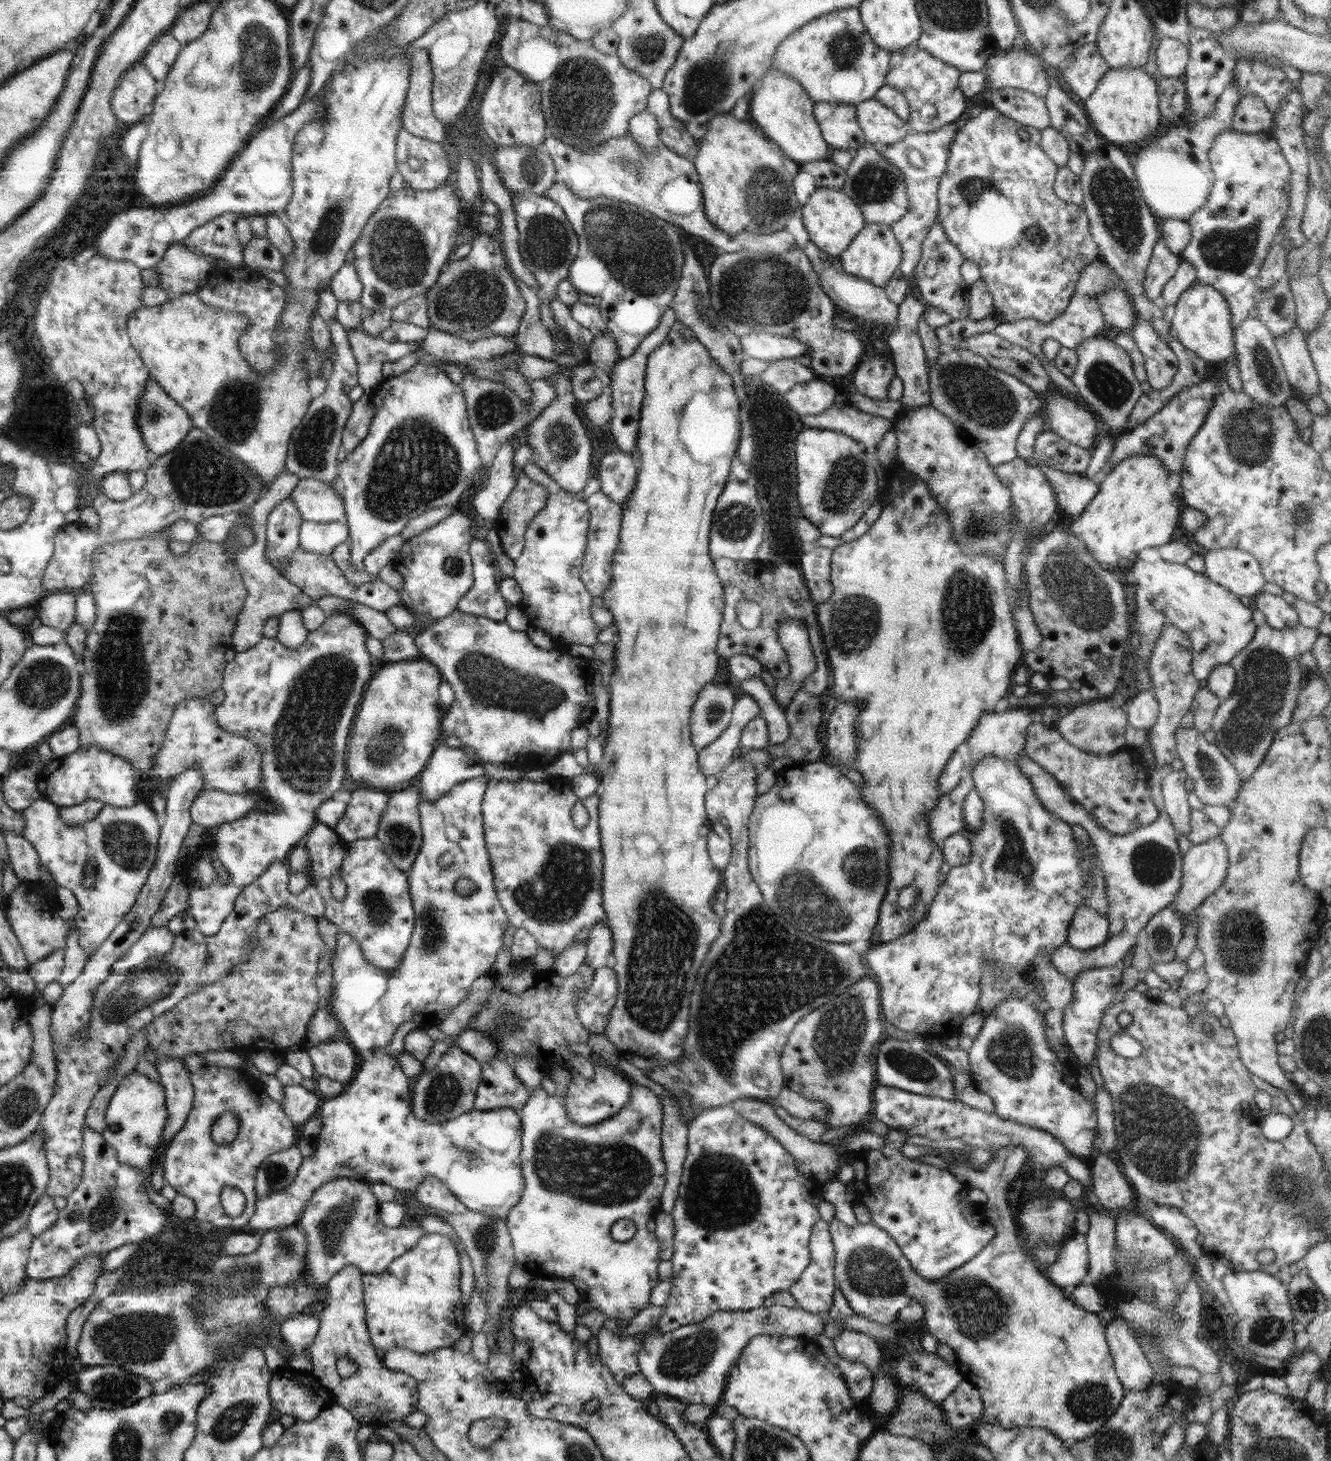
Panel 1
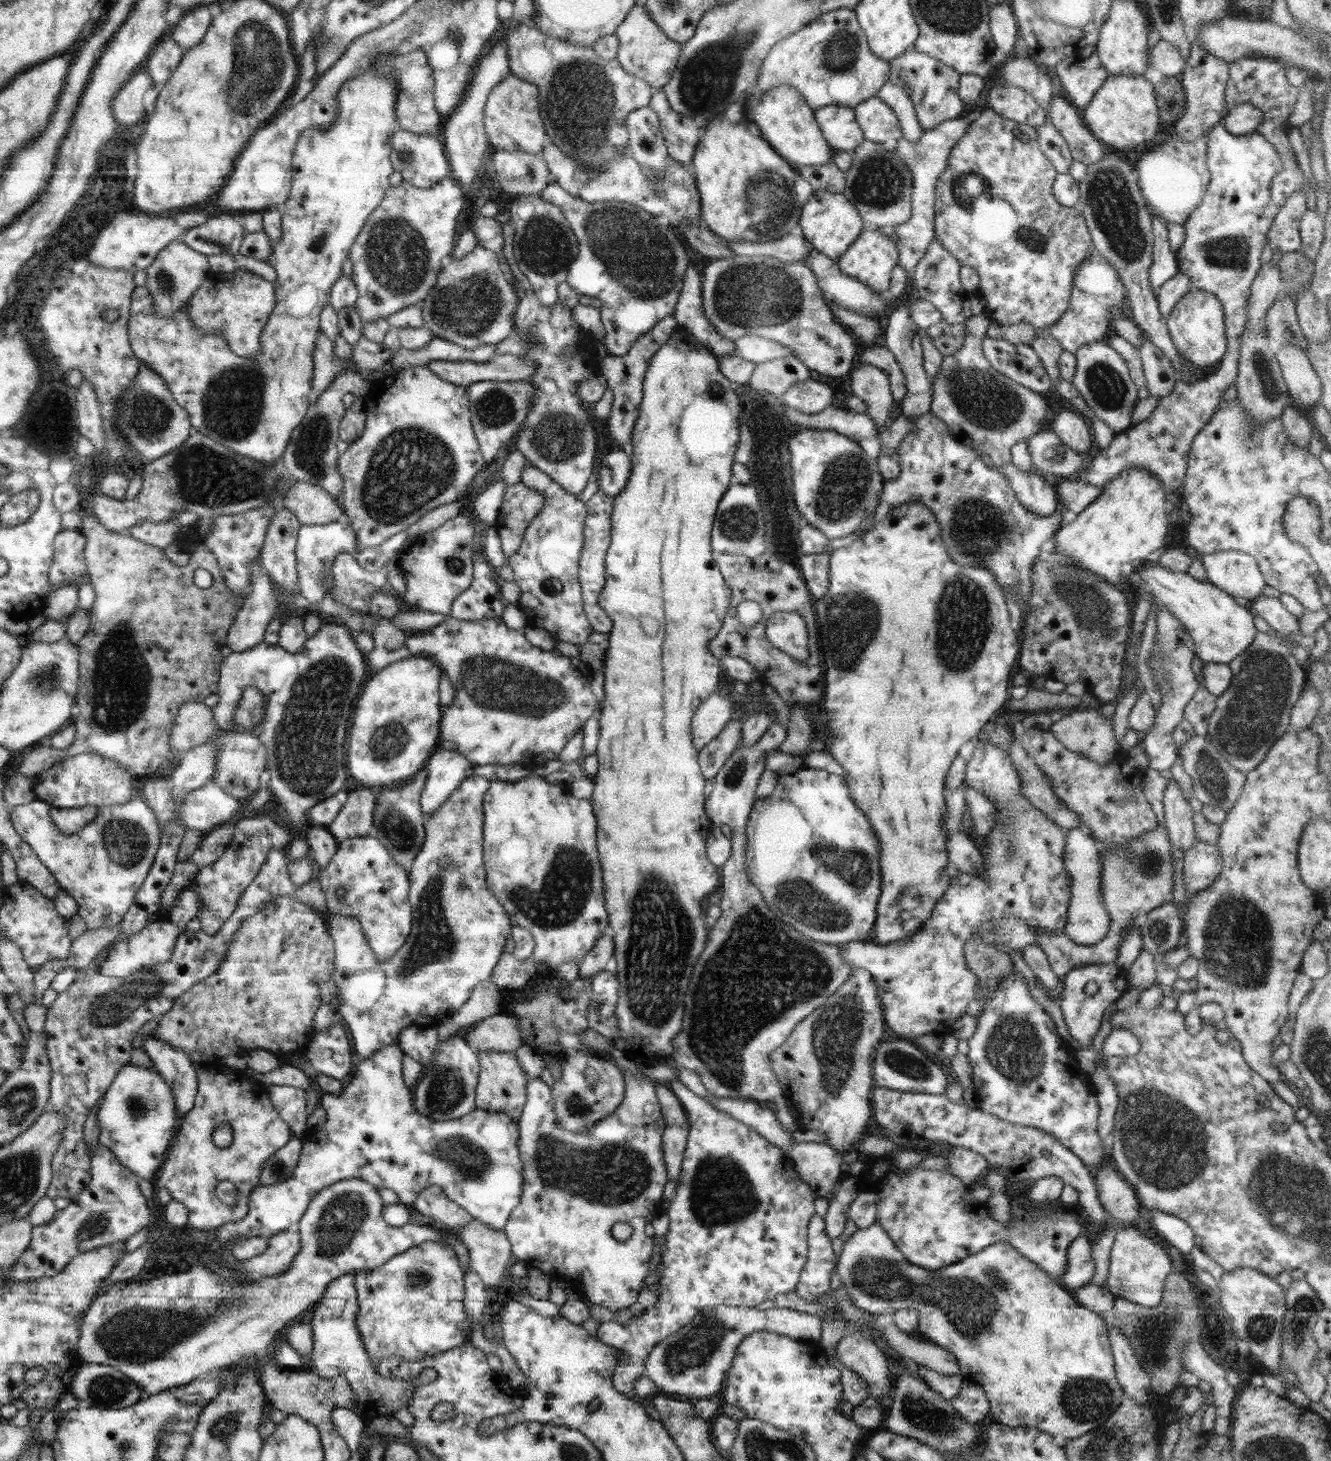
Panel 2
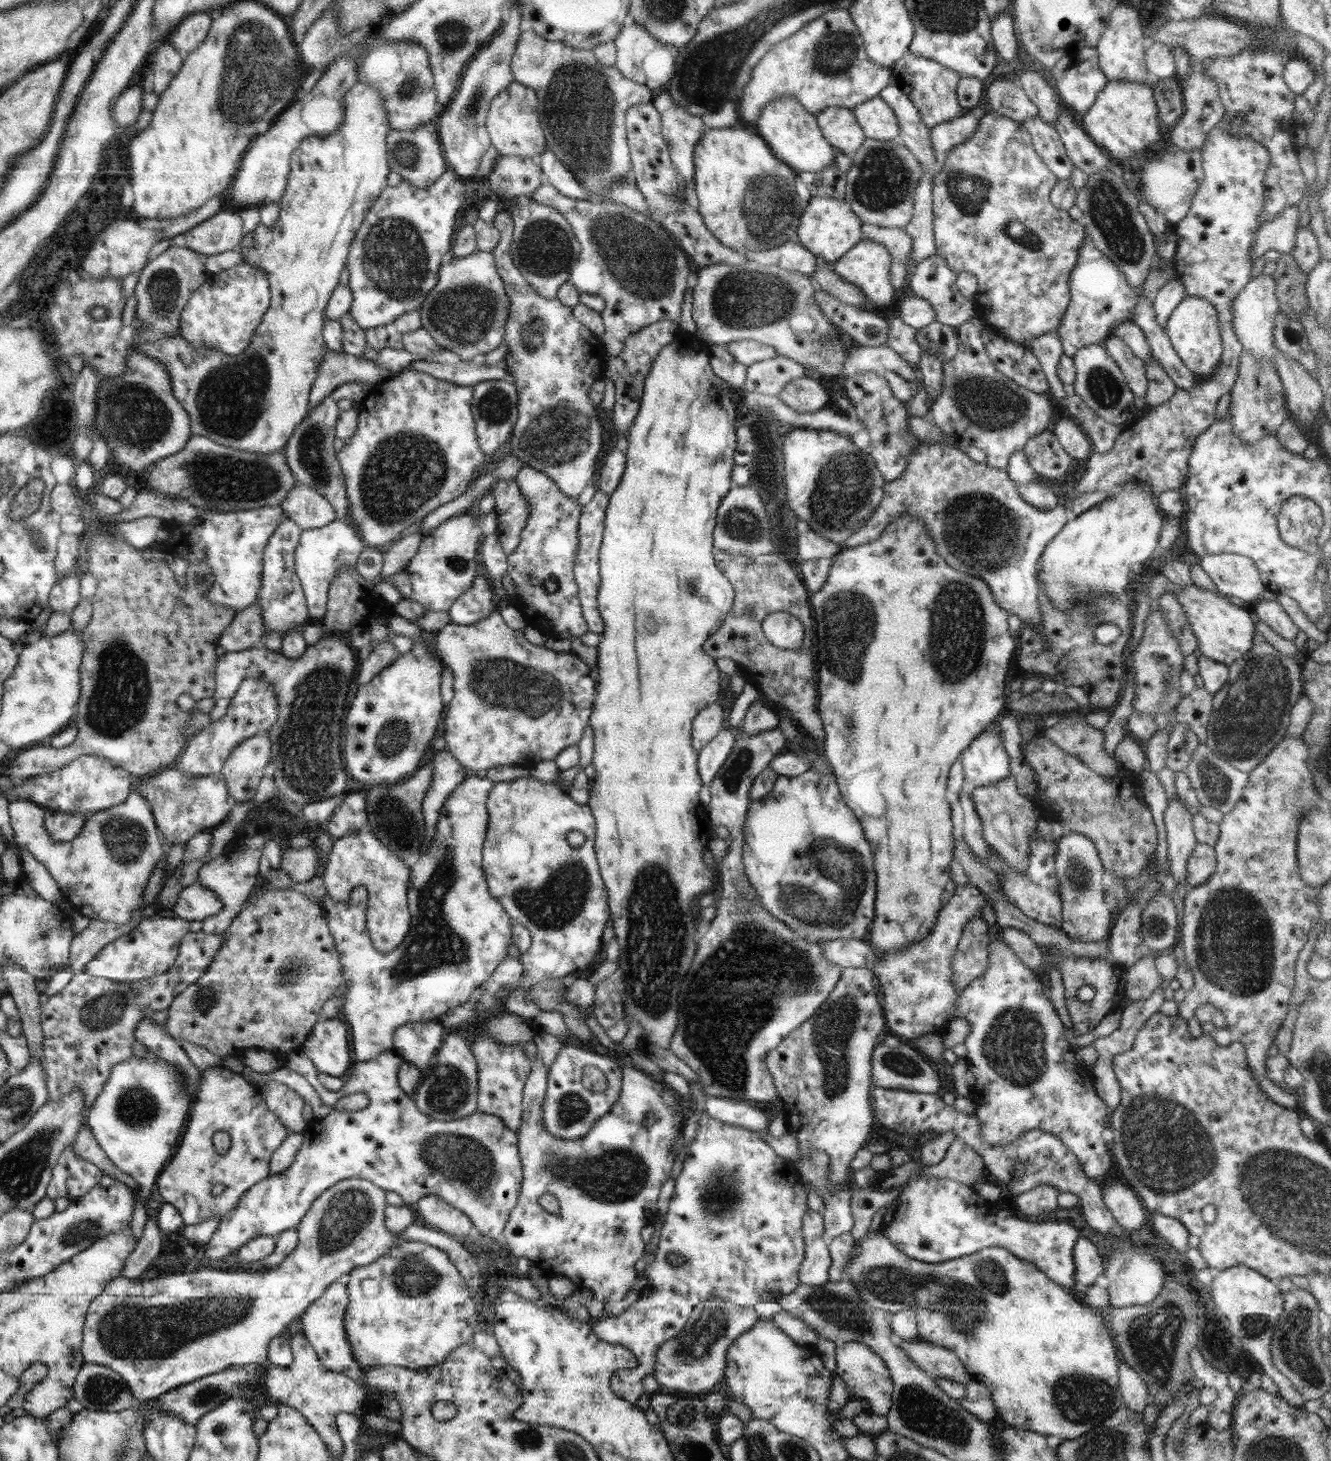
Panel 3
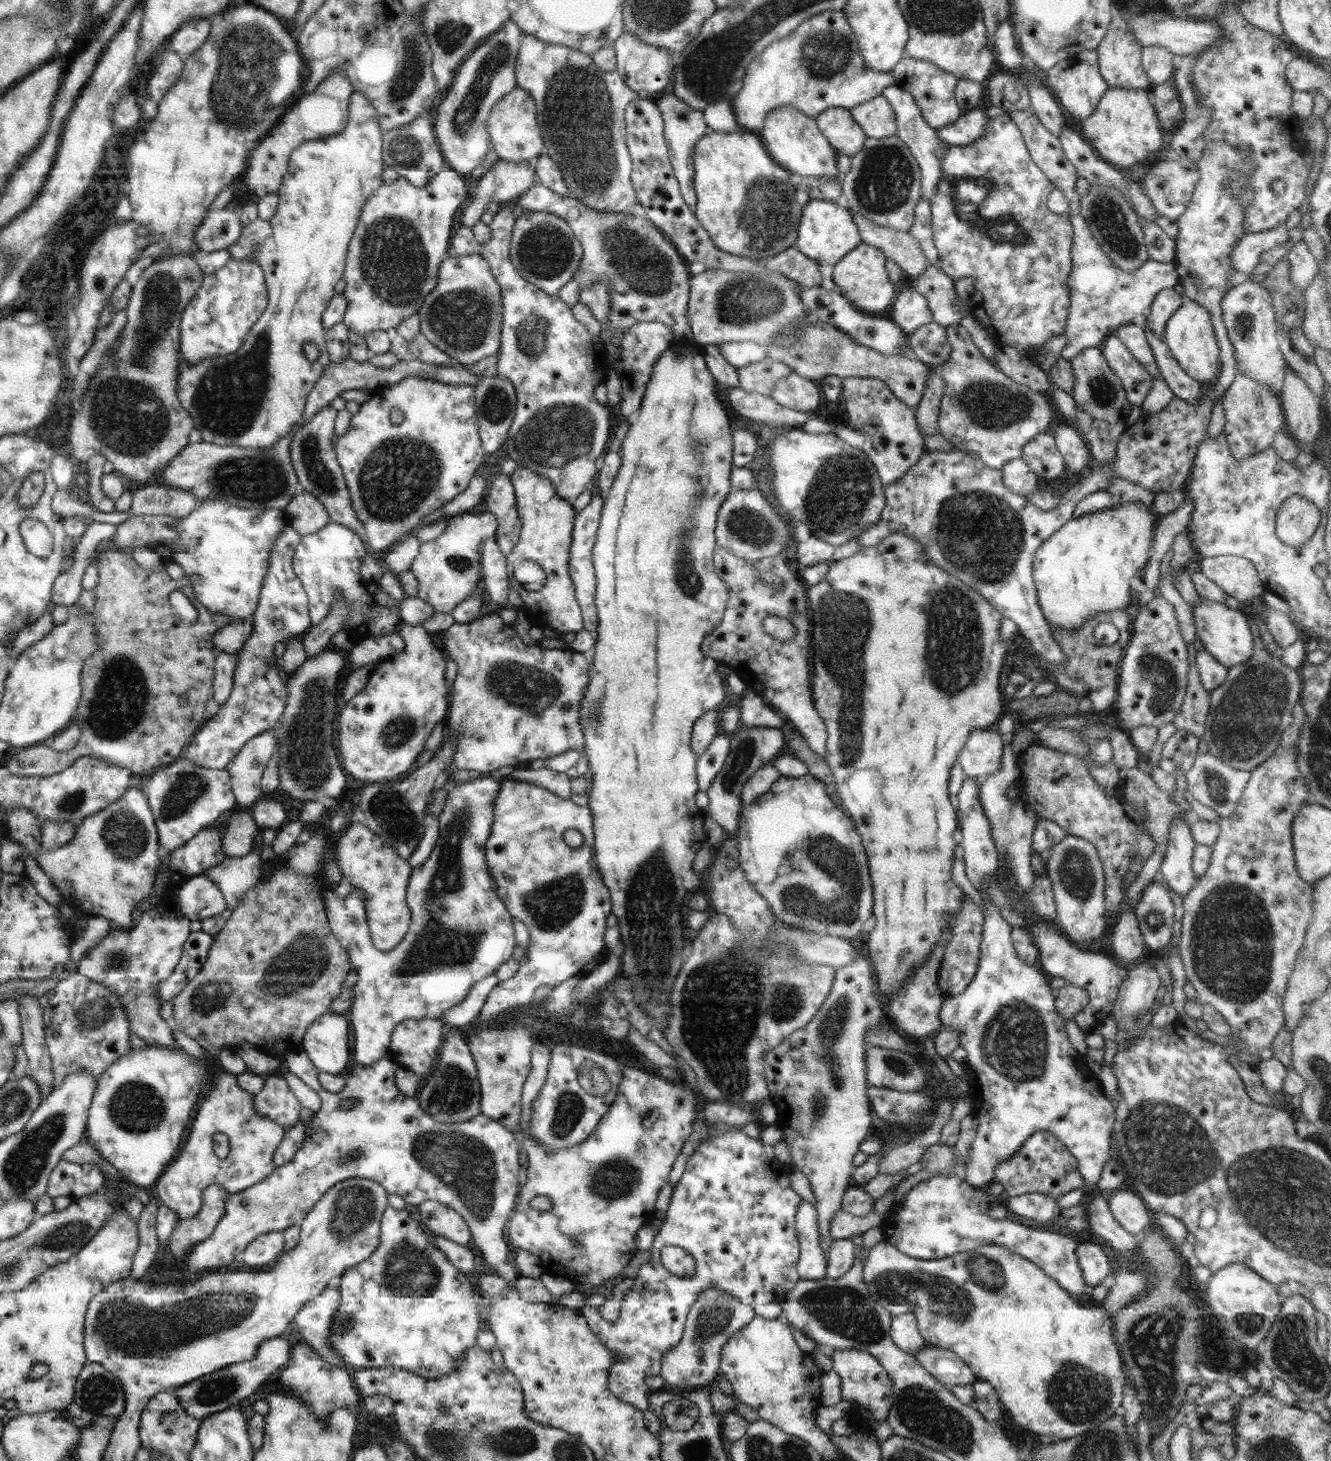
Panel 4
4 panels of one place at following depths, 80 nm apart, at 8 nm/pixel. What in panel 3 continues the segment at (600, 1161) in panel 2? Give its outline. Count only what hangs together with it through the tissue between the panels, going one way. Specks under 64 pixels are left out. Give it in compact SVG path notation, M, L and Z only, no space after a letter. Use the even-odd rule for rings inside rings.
M538 1055L538 1058L531 1065L531 1071L528 1075L528 1078L525 1082L525 1087L523 1090L523 1099L522 1099L522 1114L521 1114L521 1123L517 1128L517 1139L519 1146L519 1158L523 1167L523 1182L520 1190L520 1195L518 1198L518 1204L510 1211L508 1221L506 1222L502 1240L504 1244L510 1249L510 1252L517 1256L518 1258L524 1256L531 1260L533 1266L537 1266L540 1270L543 1270L548 1274L549 1277L554 1277L557 1275L565 1276L569 1278L577 1287L587 1288L594 1295L594 1300L608 1304L608 1302L620 1302L626 1298L628 1291L634 1286L636 1278L638 1278L638 1272L634 1269L634 1265L642 1256L644 1256L644 1250L646 1248L645 1240L642 1240L642 1230L647 1226L653 1224L657 1218L660 1216L657 1202L659 1199L659 1194L664 1183L670 1178L672 1167L674 1165L674 1154L673 1151L673 1142L675 1138L683 1132L684 1121L688 1118L690 1112L686 1102L682 1098L677 1097L678 1102L675 1104L675 1109L671 1109L663 1099L663 1087L664 1084L660 1081L658 1077L653 1078L650 1074L644 1074L644 1071L634 1068L624 1068L624 1078L622 1077L621 1082L621 1091L618 1102L638 1102L638 1132L634 1136L634 1140L620 1148L620 1150L612 1150L608 1152L608 1172L606 1172L606 1154L600 1150L584 1150L582 1148L582 1138L577 1138L576 1140L566 1140L565 1138L556 1138L551 1132L548 1132L543 1126L543 1104L545 1099L545 1092L547 1089L547 1068L542 1062L542 1057ZM543 1194L553 1195L556 1200L558 1200L560 1207L560 1214L554 1215L540 1206L538 1199Z

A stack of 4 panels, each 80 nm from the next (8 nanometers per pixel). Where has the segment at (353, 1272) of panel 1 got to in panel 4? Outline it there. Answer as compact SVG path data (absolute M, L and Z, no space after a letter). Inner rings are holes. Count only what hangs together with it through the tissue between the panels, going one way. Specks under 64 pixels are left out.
M326 1287L320 1296L316 1296L316 1299L310 1300L300 1308L293 1321L296 1322L303 1341L308 1343L322 1360L351 1372L329 1344L333 1314L340 1309L340 1300L340 1290Z

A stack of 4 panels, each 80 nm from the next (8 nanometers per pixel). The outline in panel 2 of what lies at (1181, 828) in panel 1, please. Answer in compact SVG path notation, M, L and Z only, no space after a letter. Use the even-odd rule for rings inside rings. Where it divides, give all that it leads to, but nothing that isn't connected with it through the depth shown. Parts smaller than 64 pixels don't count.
M1172 779L1168 782L1163 796L1166 831L1173 849L1185 852L1196 842L1193 824L1195 812L1176 781Z

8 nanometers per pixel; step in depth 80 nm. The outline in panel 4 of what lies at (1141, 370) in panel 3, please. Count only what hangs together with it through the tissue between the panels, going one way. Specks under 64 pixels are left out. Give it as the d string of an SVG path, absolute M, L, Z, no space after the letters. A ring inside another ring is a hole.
M1109 335L1100 346L1108 366L1122 381L1127 401L1131 406L1141 406L1151 389L1152 377L1126 346L1115 336Z

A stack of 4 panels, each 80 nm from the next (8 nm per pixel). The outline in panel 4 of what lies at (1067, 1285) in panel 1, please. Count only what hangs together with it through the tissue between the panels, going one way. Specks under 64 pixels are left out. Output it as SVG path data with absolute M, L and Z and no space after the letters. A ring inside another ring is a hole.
M1098 1240L1085 1241L1076 1249L1077 1261L1089 1289L1101 1285L1112 1274L1112 1264Z

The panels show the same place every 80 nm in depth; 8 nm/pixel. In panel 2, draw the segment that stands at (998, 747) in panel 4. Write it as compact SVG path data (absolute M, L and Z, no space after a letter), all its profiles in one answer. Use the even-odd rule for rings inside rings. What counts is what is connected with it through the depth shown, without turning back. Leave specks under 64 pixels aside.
M980 740L972 752L972 758L968 760L964 783L983 792L997 808L992 833L982 841L978 839L977 843L985 869L979 870L981 874L959 872L952 877L948 890L936 901L930 918L914 936L884 945L865 941L837 944L846 963L856 969L865 969L872 975L881 998L883 1019L899 1039L912 1040L930 1033L950 1035L954 1022L960 1016L966 1015L966 1008L974 1000L975 986L979 982L978 977L966 967L965 944L968 939L984 939L993 947L994 940L999 940L1024 956L1024 947L1037 945L1036 931L1064 933L1067 923L1072 881L1066 872L1063 857L1066 839L1058 824L1032 806L1021 793L1020 779L1009 756L994 744L984 744Z

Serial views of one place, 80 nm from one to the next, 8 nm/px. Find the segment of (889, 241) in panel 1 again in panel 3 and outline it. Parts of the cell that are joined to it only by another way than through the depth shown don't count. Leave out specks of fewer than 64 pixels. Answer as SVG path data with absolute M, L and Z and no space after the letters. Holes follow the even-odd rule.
M862 238L852 249L845 252L832 268L846 283L857 286L865 294L869 307L872 309L890 304L895 290L890 281L890 266L894 262L886 247L868 239Z

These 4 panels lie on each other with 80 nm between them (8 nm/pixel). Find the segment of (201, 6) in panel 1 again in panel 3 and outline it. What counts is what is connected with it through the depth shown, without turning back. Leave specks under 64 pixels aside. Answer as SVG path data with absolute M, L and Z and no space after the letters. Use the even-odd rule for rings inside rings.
M200 11L183 18L166 39L176 47L176 50L184 58L204 42L210 28L211 18L208 12Z

